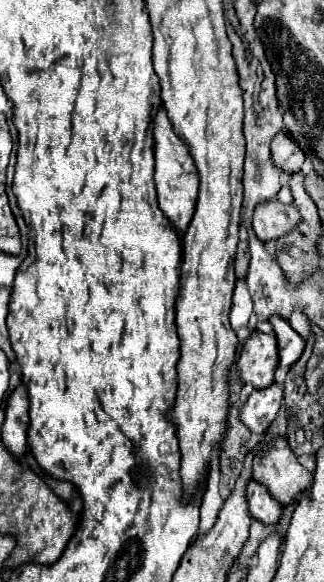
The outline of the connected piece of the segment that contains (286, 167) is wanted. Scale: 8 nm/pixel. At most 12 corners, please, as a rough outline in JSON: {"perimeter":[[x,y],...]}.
{"perimeter":[[278,132],[270,144],[282,172],[300,170],[304,152],[290,134]]}

